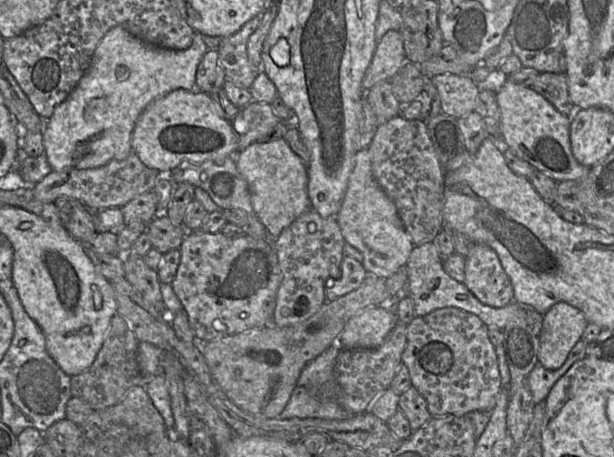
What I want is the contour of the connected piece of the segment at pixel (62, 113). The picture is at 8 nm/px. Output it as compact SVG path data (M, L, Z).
M120 25L112 27L100 40L98 46L96 47L93 53L90 64L86 72L78 82L78 84L71 91L68 97L56 107L52 116L48 120L45 120L46 122L44 122L44 128L42 130L44 154L46 155L48 163L50 164L52 170L64 171L68 169L91 169L106 165L112 160L119 161L126 159L132 152L132 146L131 146L132 132L134 130L136 121L143 112L143 110L153 100L173 90L184 89L187 91L191 91L196 89L195 81L196 81L197 68L204 54L206 53L207 50L209 50L203 41L203 36L204 35L195 32L193 42L189 48L185 50L172 50L150 45L144 42L143 40L139 39L138 37L134 36L132 33L130 33L128 30L126 30L124 27Z

